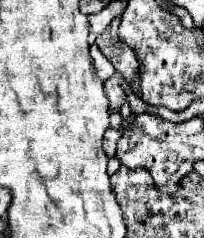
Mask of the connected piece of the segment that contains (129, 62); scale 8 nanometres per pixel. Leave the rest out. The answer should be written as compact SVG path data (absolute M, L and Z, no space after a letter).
M113 18L113 22L107 26L107 30L97 36L95 44L99 46L99 50L103 52L103 56L107 56L113 66L115 72L119 72L123 76L123 80L127 80L131 84L131 90L135 92L137 98L141 98L141 78L139 78L139 62L135 58L135 52L129 50L117 36L117 28L119 28L119 20L121 18Z

